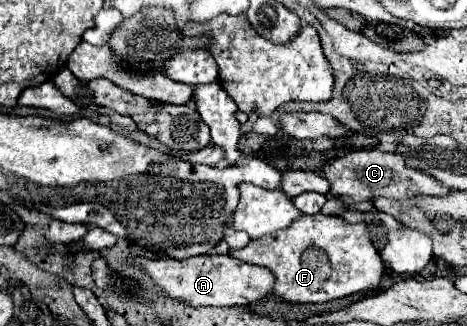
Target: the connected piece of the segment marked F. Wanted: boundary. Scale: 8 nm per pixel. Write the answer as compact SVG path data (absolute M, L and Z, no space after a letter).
M324 214L300 216L298 220L294 220L294 224L290 224L290 228L276 232L274 236L262 236L258 240L250 240L248 246L240 250L230 250L230 254L248 264L270 268L270 272L276 278L272 294L294 304L322 304L322 302L344 298L356 292L378 290L382 274L386 270L378 250L370 242L366 224L348 224L340 216L324 216Z

